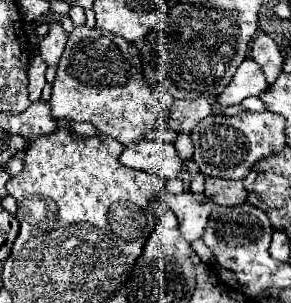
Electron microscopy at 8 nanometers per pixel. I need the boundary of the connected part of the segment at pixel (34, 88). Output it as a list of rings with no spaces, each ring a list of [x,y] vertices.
[[[33,54],[27,76],[29,76],[29,100],[35,102],[41,98],[41,90],[45,86],[45,70],[47,64],[43,62],[43,58],[39,54]]]

